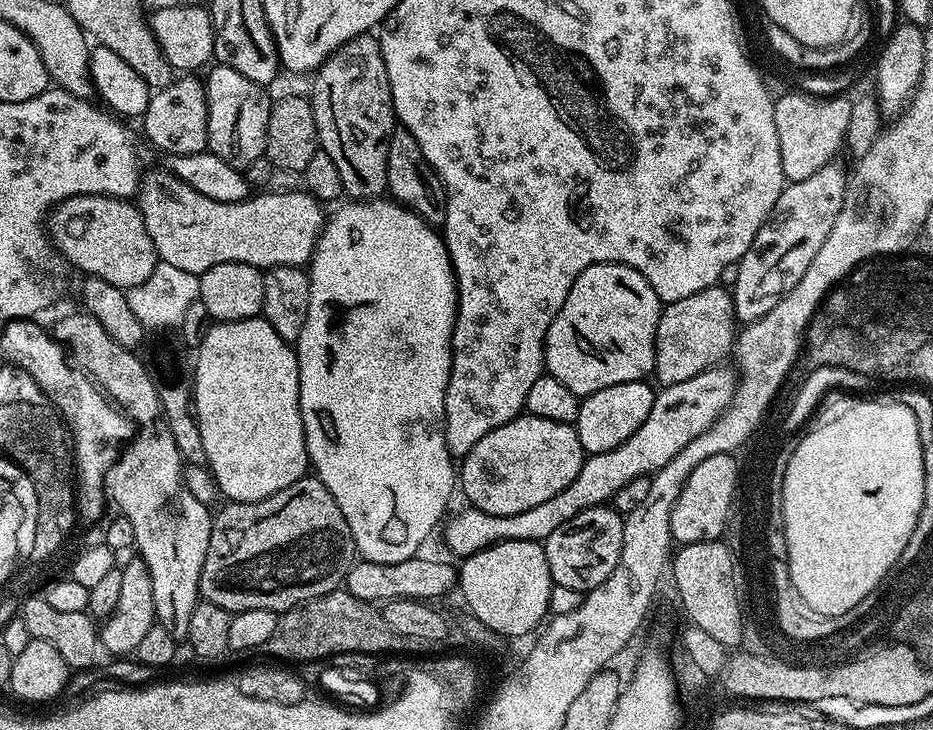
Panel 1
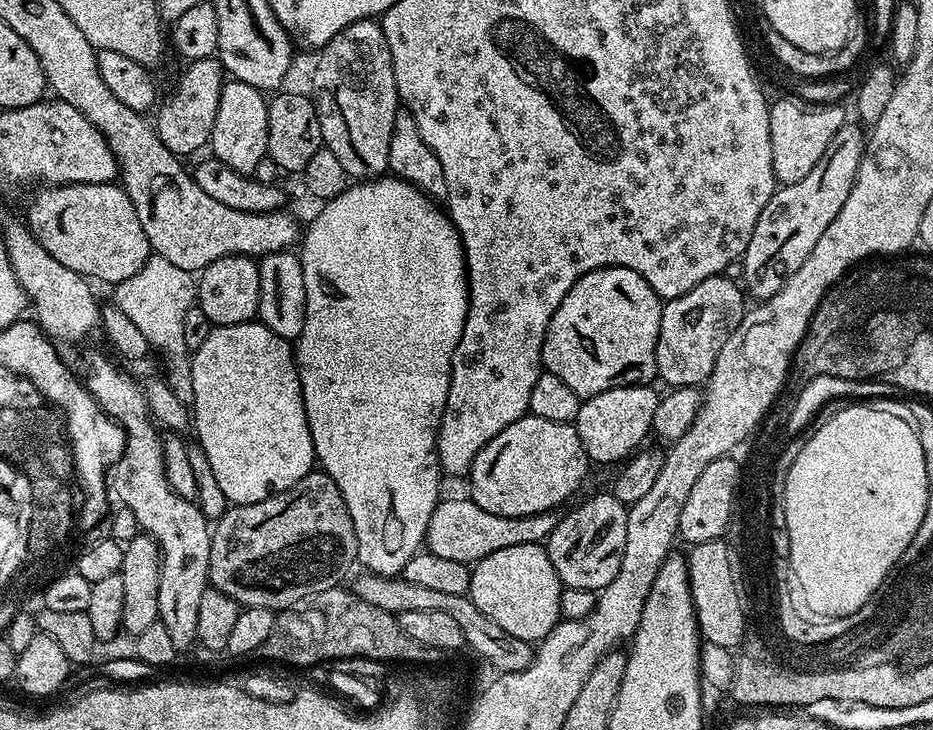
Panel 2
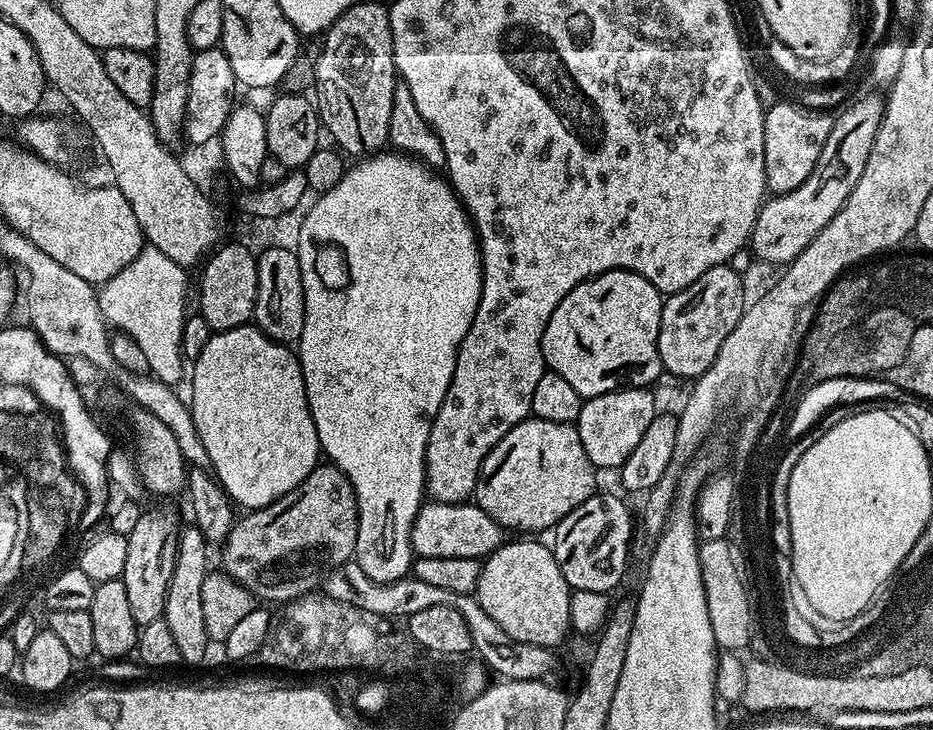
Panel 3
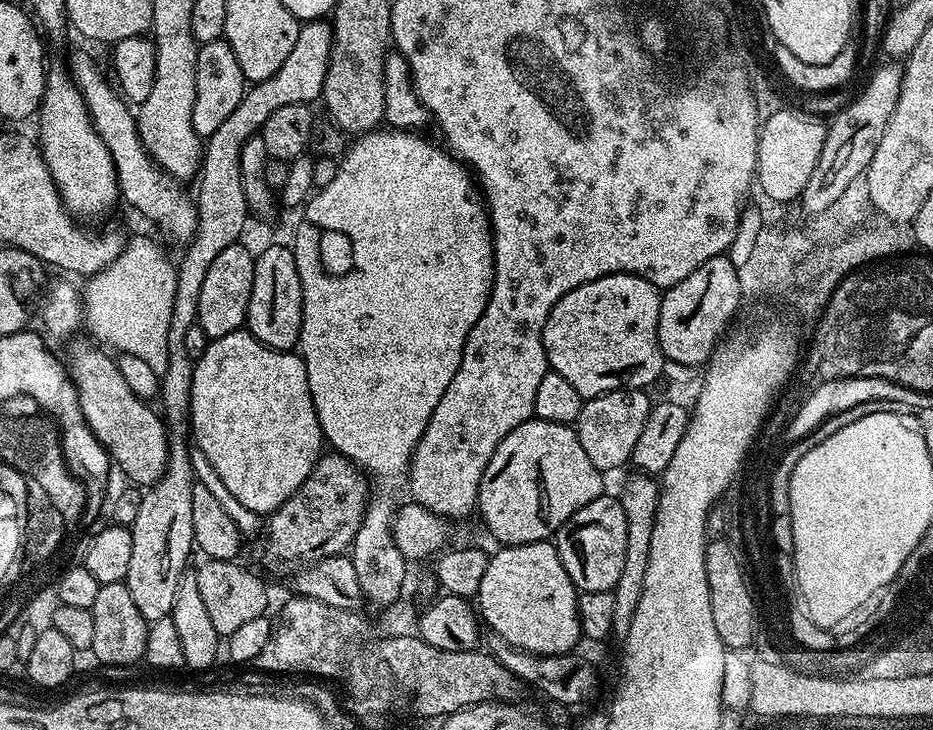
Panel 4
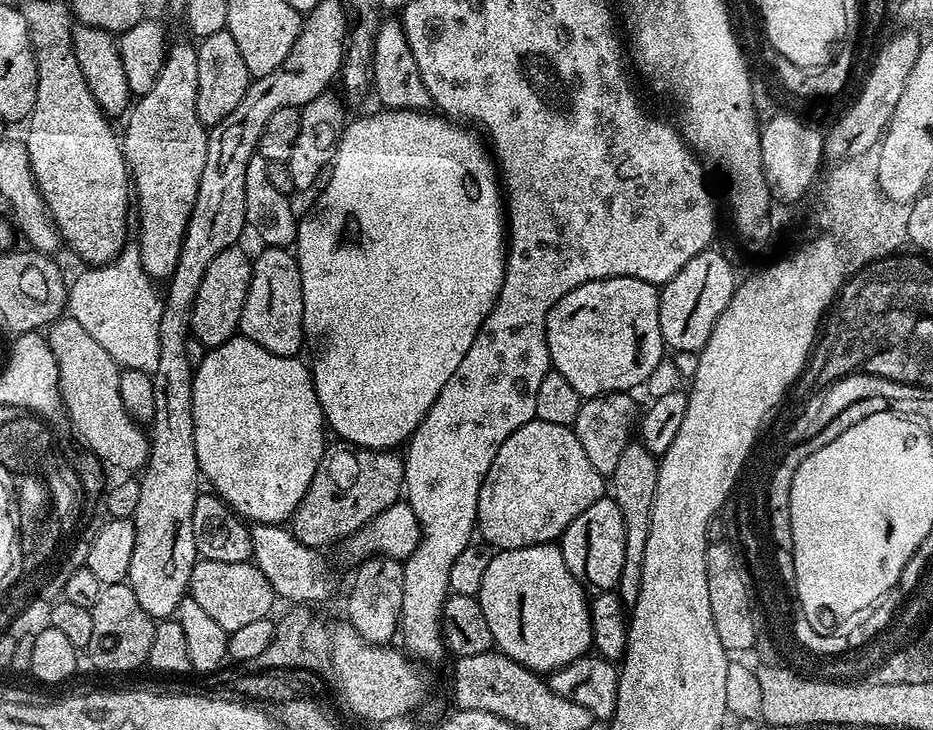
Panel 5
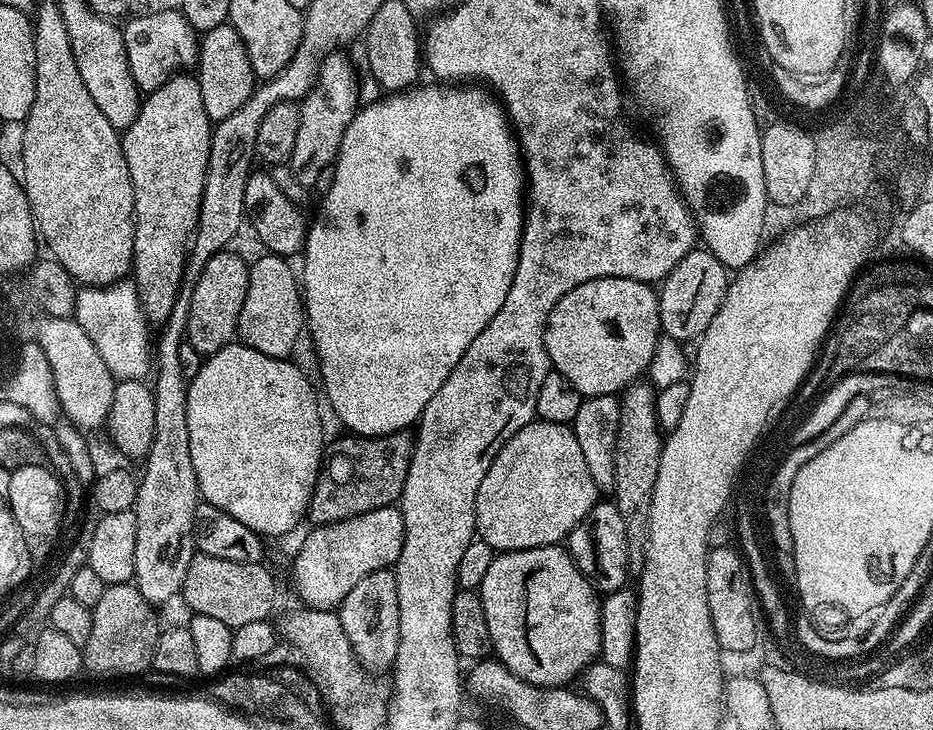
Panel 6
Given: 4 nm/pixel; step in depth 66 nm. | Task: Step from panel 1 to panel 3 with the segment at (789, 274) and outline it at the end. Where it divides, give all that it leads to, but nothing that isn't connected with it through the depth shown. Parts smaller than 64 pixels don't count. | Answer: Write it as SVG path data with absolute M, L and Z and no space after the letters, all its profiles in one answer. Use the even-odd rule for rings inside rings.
M864 96L861 100L854 100L840 112L845 111L840 117L837 115L833 119L830 138L826 138L826 146L822 146L822 154L818 154L818 162L814 166L814 170L810 170L810 178L806 178L806 182L802 182L802 186L789 192L773 195L761 204L750 241L751 251L757 261L765 260L768 264L787 266L794 258L798 258L798 254L802 254L802 250L806 250L806 246L810 246L812 239L839 214L842 206L850 198L854 186L858 186L858 178L862 178L862 170L866 170L866 158L870 158L870 150L874 146L878 126L884 117L885 101L881 97L879 100L876 96Z

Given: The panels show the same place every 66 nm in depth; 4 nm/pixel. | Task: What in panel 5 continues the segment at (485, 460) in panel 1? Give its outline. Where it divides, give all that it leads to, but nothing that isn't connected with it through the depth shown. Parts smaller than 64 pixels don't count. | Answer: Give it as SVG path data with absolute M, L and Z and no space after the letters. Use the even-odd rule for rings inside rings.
M531 420L514 430L506 442L502 442L498 454L494 454L494 462L490 462L490 470L478 494L476 527L479 539L496 550L559 541L566 526L570 526L570 522L574 522L582 510L594 506L594 502L598 502L605 494L606 478L598 474L590 458L586 458L586 450L582 450L582 442L578 442L575 431L554 422Z

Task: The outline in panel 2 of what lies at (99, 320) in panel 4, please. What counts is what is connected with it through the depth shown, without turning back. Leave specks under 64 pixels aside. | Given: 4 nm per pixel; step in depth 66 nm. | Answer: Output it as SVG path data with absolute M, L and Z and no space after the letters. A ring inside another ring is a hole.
M153 254L148 257L142 270L114 288L114 303L129 315L134 326L145 335L149 347L162 352L166 364L164 378L178 400L189 408L193 404L194 384L191 353L183 341L183 319L186 318L186 310L195 305L196 286L193 273L181 270L172 262L167 262L166 258Z

